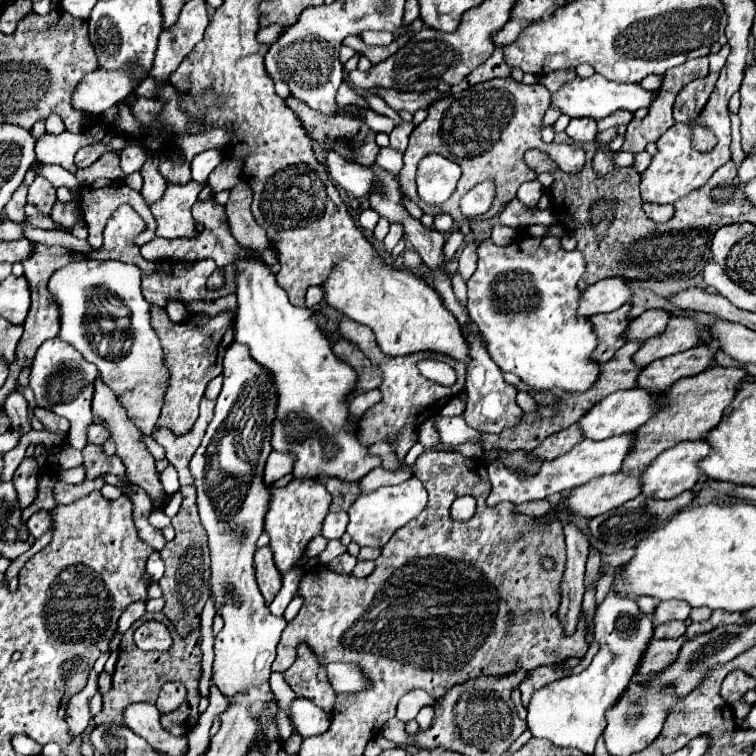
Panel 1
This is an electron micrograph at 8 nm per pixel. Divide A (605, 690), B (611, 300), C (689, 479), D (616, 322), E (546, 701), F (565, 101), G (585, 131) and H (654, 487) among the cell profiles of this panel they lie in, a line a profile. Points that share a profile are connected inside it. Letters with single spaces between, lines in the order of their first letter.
A E
B
C H
D
F
G

